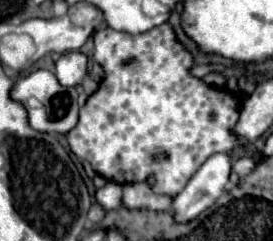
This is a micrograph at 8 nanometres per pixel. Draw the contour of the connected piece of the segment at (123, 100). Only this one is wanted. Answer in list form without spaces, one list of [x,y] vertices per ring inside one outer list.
[[[169,22],[145,32],[145,34],[127,34],[113,28],[103,28],[93,34],[95,50],[93,60],[103,68],[103,80],[93,96],[79,108],[79,122],[73,130],[67,132],[67,142],[71,152],[87,160],[97,174],[109,182],[133,184],[139,182],[139,172],[151,172],[155,178],[155,194],[175,196],[179,194],[197,168],[215,152],[247,154],[249,146],[243,146],[239,136],[233,132],[241,102],[215,86],[207,86],[201,78],[191,74],[193,54],[177,40],[173,26]]]

